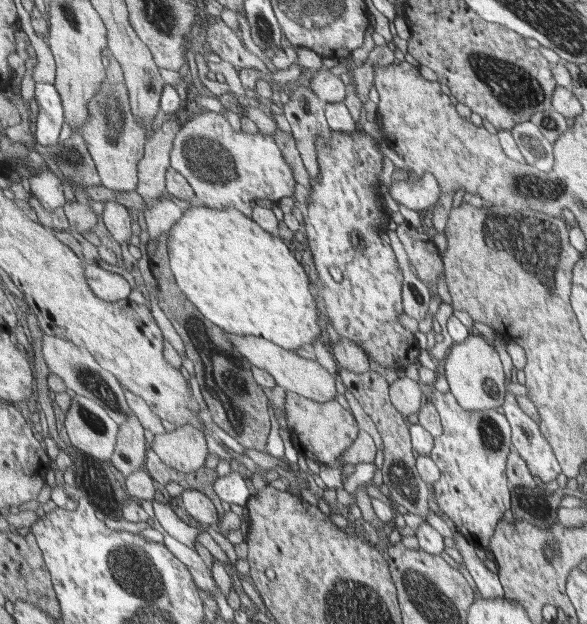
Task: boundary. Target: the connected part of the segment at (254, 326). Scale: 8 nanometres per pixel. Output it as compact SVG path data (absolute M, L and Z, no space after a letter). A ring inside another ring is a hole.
M201 202L194 203L192 205L193 206L190 209L183 212L184 214L181 219L172 226L168 236L168 246L170 248L170 266L175 275L176 282L182 289L182 292L193 303L197 304L197 308L199 308L207 318L210 318L216 325L229 333L265 337L275 342L275 344L279 344L279 346L283 346L283 348L292 351L297 350L298 348L303 348L303 346L307 346L308 344L313 345L316 338L326 341L326 330L322 330L321 326L319 326L319 316L322 317L324 315L323 308L319 309L319 306L317 306L318 296L314 290L313 281L309 279L309 274L307 274L305 266L301 264L300 257L293 246L278 235L271 234L271 232L263 230L263 227L255 221L254 218L248 217L247 214L241 210L237 210L235 208L217 210L206 206Z

